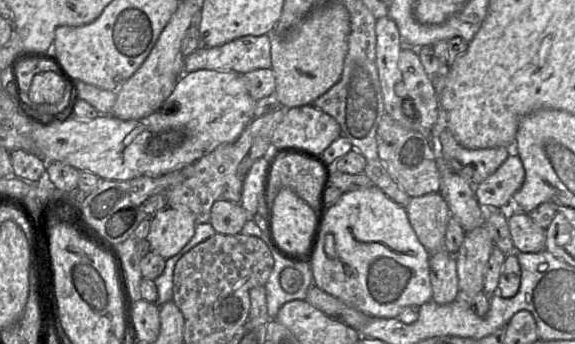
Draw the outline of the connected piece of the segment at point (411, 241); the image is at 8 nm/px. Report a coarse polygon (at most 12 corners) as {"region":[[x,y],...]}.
{"region":[[375,186],[327,208],[313,284],[367,316],[432,300],[430,253]]}

